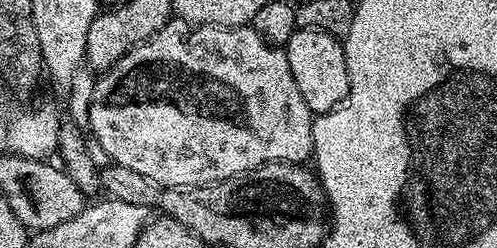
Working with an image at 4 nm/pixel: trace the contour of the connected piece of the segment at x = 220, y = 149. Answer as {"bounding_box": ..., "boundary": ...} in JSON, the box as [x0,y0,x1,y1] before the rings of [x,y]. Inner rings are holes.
{"bounding_box":[87,18,315,188],"boundary":[[[174,18],[163,26],[154,36],[142,44],[136,44],[119,62],[115,62],[96,77],[94,97],[87,111],[89,128],[97,139],[97,144],[109,155],[108,159],[119,166],[127,166],[127,170],[135,170],[135,174],[143,174],[151,182],[163,188],[194,188],[200,184],[213,184],[216,180],[229,180],[232,176],[243,176],[254,172],[264,164],[289,163],[304,165],[313,154],[313,121],[315,113],[303,102],[303,94],[299,94],[299,86],[295,86],[295,78],[291,75],[291,66],[287,62],[284,47],[274,46],[262,38],[251,26],[240,28],[218,28],[215,24],[202,24],[194,27],[187,21]]]}

